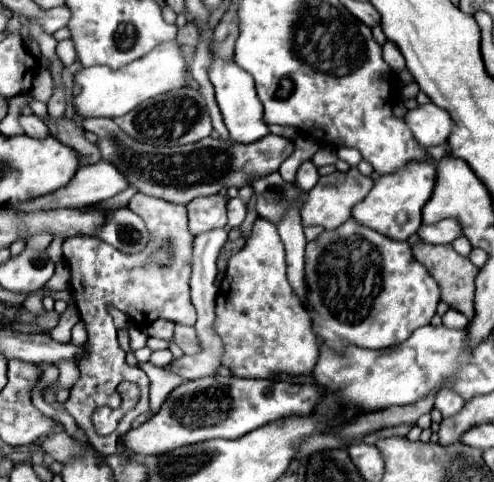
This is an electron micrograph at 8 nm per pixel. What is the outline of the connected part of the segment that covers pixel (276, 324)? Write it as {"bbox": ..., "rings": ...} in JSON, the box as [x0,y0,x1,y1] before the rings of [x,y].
{"bbox":[215,220,319,378],"rings":[[[257,220],[245,248],[231,256],[219,286],[215,330],[223,340],[223,366],[241,378],[271,378],[277,372],[309,374],[319,360],[319,344],[303,302],[287,280],[285,250],[275,224]]]}

